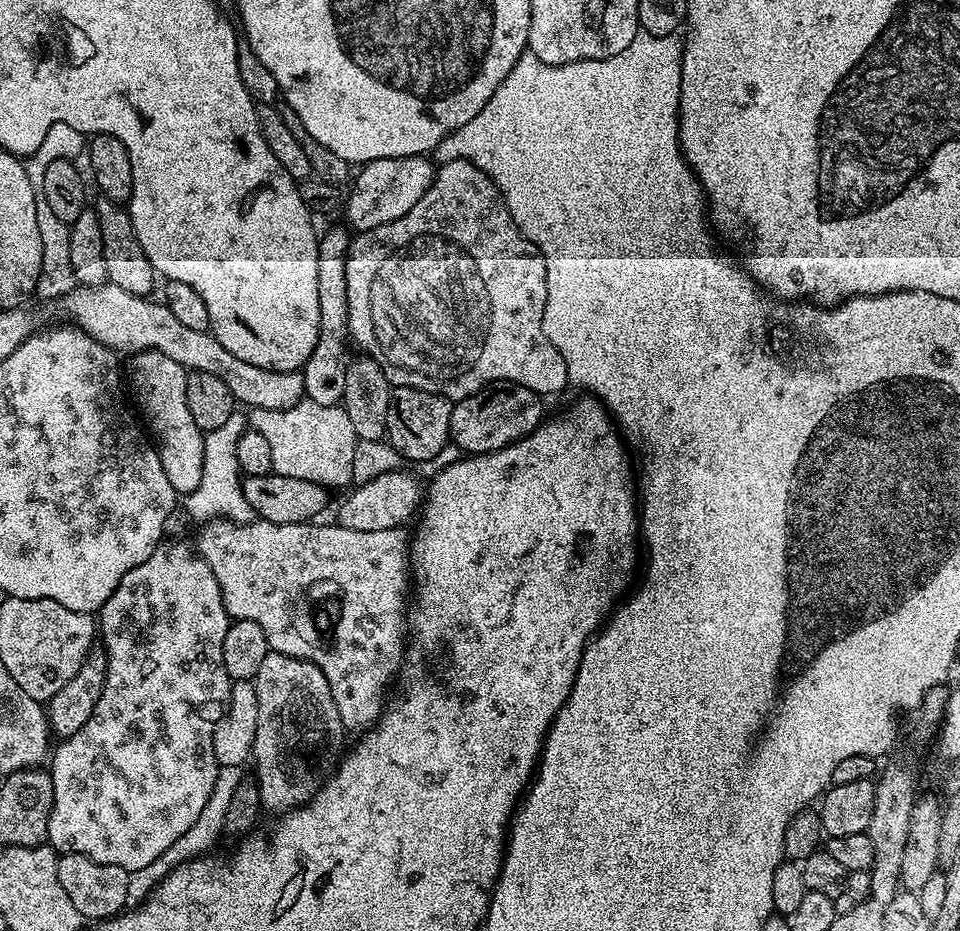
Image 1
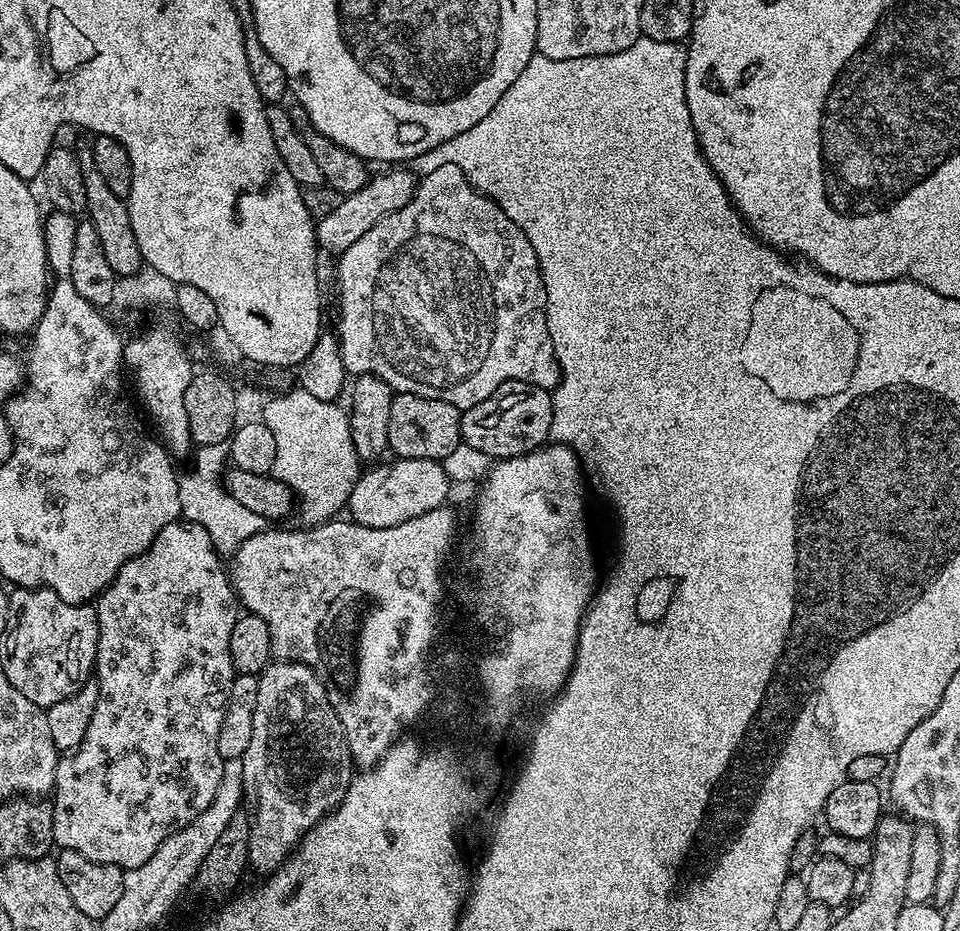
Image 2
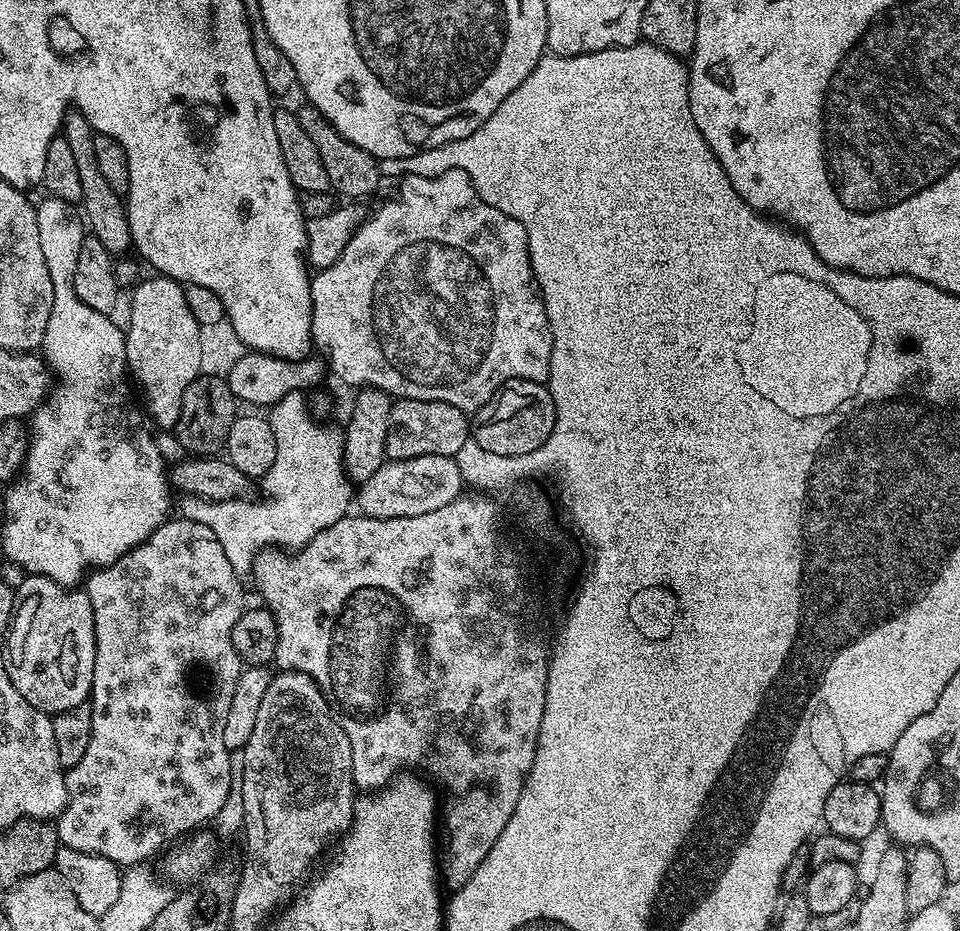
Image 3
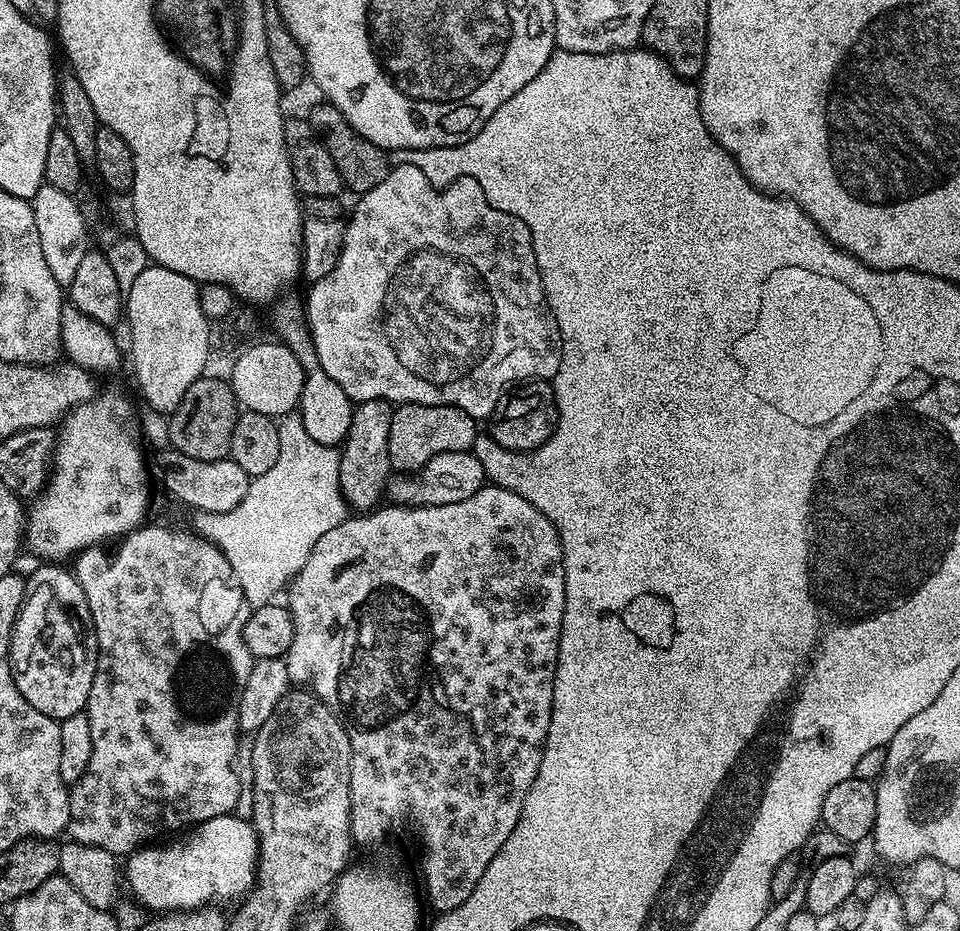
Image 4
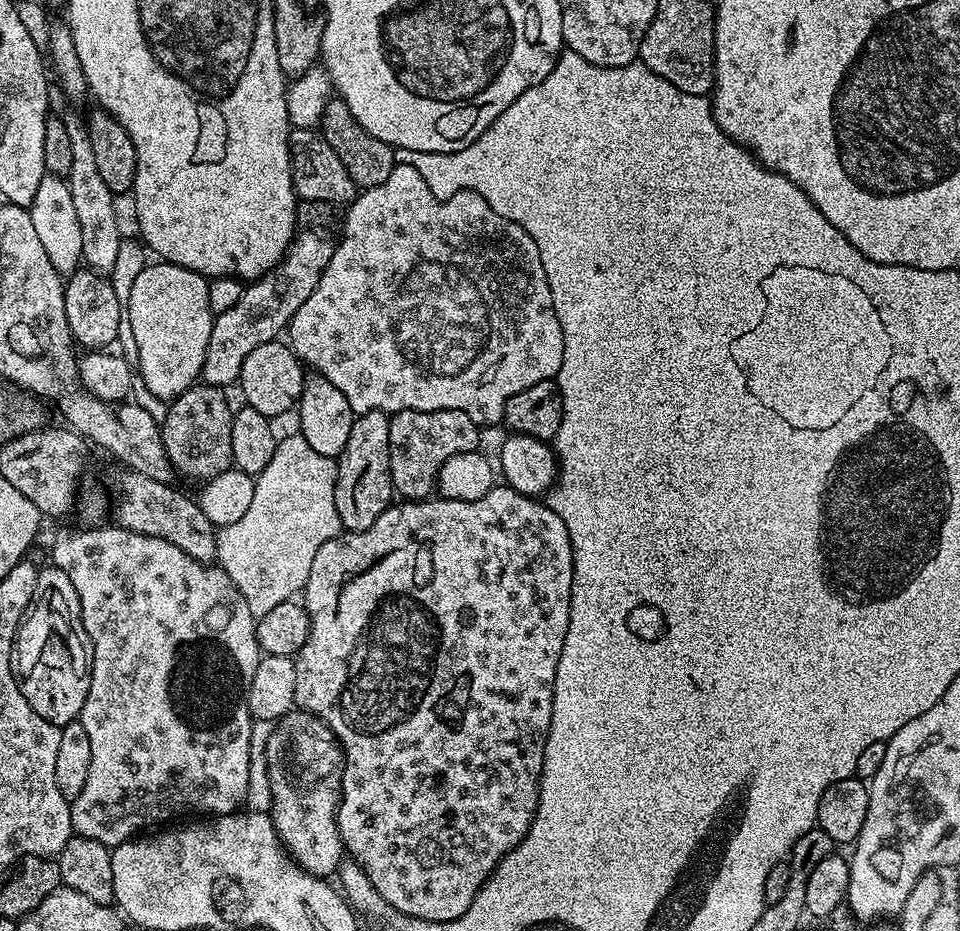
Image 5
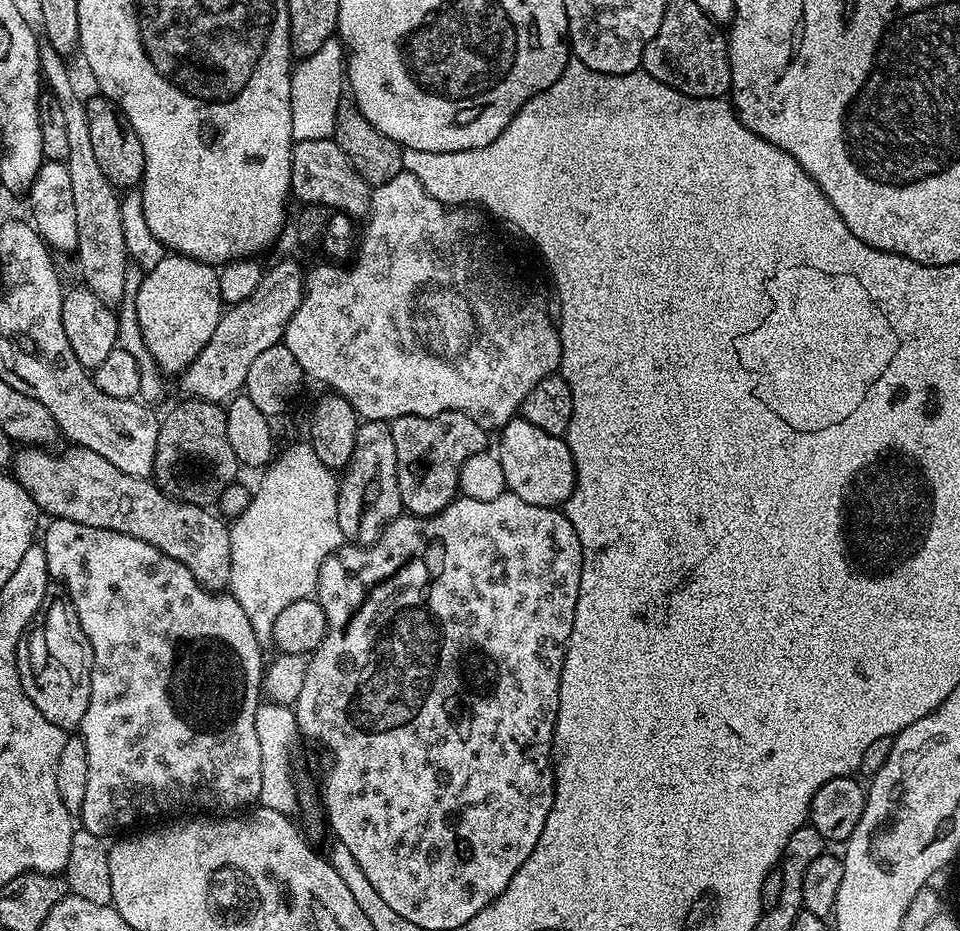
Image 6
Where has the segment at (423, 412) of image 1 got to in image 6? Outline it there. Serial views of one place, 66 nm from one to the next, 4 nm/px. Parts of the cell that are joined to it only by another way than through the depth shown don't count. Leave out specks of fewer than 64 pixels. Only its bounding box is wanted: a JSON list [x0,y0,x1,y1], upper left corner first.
[391,412,489,516]

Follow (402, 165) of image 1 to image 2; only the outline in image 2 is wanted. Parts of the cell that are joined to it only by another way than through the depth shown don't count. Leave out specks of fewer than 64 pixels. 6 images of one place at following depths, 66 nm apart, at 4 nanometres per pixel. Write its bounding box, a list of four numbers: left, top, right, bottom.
[315,166,417,253]

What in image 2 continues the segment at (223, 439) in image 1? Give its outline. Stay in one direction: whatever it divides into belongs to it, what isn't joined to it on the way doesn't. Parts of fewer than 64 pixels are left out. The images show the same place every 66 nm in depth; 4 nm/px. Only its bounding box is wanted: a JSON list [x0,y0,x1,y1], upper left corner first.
[178,444,258,553]

